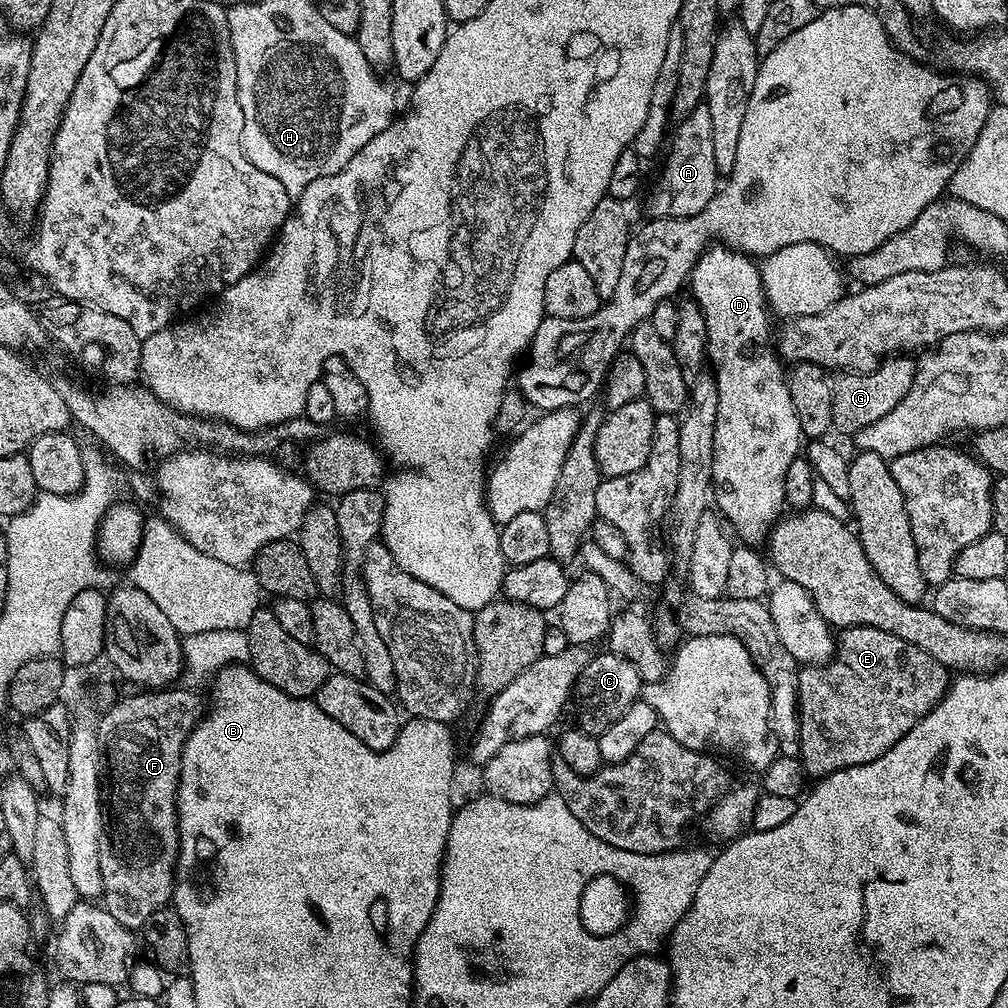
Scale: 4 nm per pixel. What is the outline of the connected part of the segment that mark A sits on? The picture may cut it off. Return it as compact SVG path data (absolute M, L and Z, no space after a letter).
M706 106L695 108L685 120L675 125L667 150L664 169L648 192L647 215L652 218L693 218L715 198L718 191L710 110Z

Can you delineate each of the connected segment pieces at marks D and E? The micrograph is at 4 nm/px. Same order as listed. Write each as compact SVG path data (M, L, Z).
M712 246L701 252L692 270L690 288L691 284L690 296L696 300L705 316L707 353L714 369L720 399L712 449L714 504L720 507L719 515L728 524L732 523L731 531L736 531L744 539L741 541L745 545L760 546L763 540L765 543L771 537L772 529L785 511L784 487L788 484L788 471L796 455L802 452L802 433L798 414L794 414L794 402L790 402L785 365L773 353L772 357L768 352L748 352L752 348L752 340L764 340L768 336L770 309L764 298L764 284L760 281L757 261L727 246Z
M846 628L839 633L836 642L836 654L826 664L813 664L799 669L797 678L797 698L799 700L799 722L800 722L800 752L799 757L804 761L804 770L809 777L823 778L829 776L831 772L837 772L850 766L862 766L874 762L874 758L882 758L886 750L890 750L907 734L917 722L924 717L927 712L932 712L934 706L940 704L941 698L948 693L950 683L950 669L938 658L930 658L926 650L898 638L894 634L886 634L886 630L877 628Z

